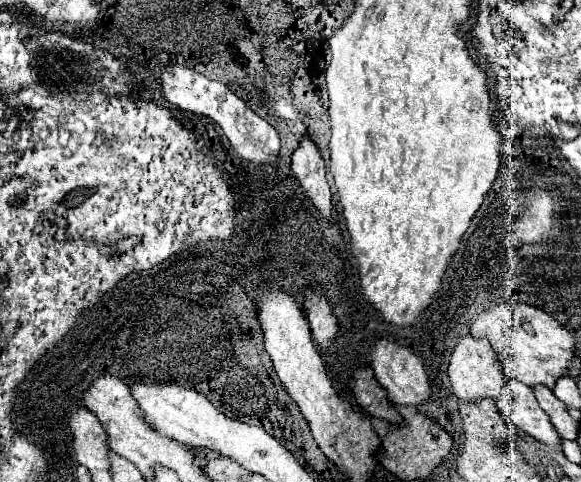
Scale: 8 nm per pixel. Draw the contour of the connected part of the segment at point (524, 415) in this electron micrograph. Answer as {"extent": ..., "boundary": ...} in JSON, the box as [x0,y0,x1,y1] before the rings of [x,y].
{"extent":[495,379,561,449],"boundary":[[[509,379],[505,381],[501,395],[495,399],[495,405],[501,417],[511,425],[515,425],[517,429],[547,443],[549,447],[561,449],[561,441],[553,431],[549,415],[539,407],[531,387],[515,379]]]}

